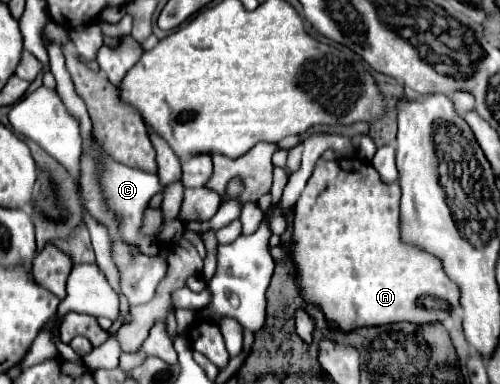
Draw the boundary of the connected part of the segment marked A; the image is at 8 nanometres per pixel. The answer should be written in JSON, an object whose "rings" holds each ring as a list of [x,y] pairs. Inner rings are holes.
{"rings":[[[318,159],[316,161],[316,167],[310,175],[310,179],[300,195],[300,199],[294,206],[294,220],[292,231],[292,243],[290,247],[274,247],[272,249],[272,257],[274,259],[288,259],[291,258],[296,267],[298,267],[298,283],[302,285],[300,287],[300,293],[306,301],[310,303],[316,303],[320,305],[320,309],[324,311],[326,319],[336,325],[340,331],[354,331],[358,327],[374,327],[374,325],[388,325],[388,323],[398,323],[398,321],[408,321],[408,323],[436,323],[436,321],[444,321],[452,309],[460,307],[460,295],[458,295],[458,285],[454,281],[448,279],[448,275],[442,271],[442,263],[436,255],[430,255],[428,251],[422,251],[420,247],[414,247],[414,245],[408,245],[400,239],[400,187],[398,187],[398,181],[394,183],[382,183],[378,171],[374,171],[372,163],[368,161],[362,161],[362,159],[336,159],[336,161],[324,161],[324,159]]]}

